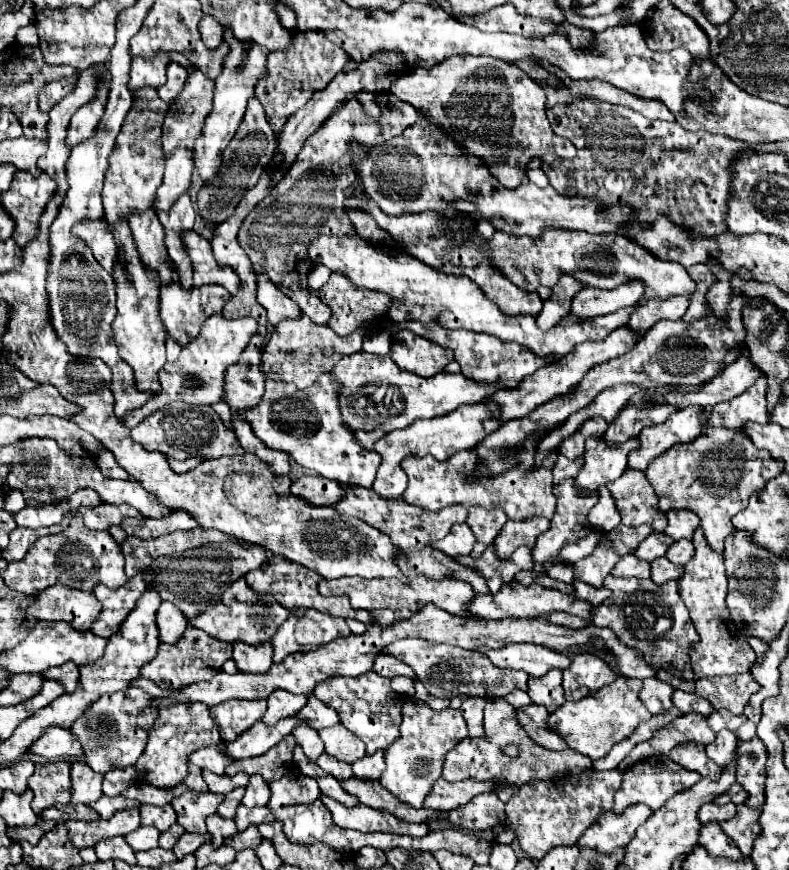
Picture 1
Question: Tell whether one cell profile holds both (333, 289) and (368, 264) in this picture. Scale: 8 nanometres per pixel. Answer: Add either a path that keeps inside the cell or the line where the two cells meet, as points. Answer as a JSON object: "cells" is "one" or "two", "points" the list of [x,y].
{"cells":"two","points":[[331,271],[340,271],[355,285],[362,288],[366,287],[368,290],[383,292],[395,298],[396,301],[389,311],[389,319]]}

